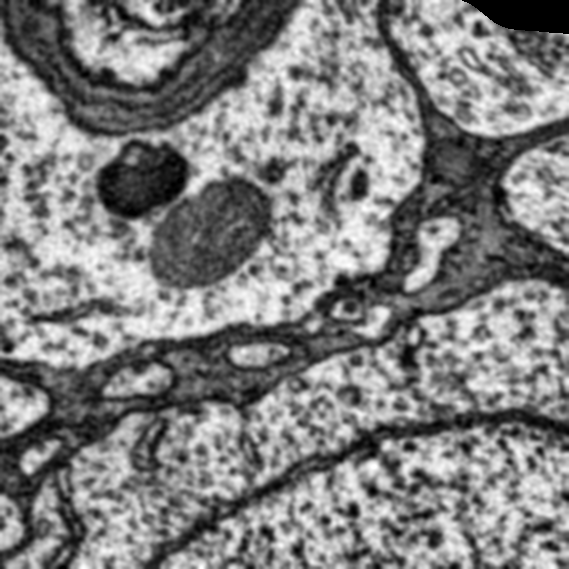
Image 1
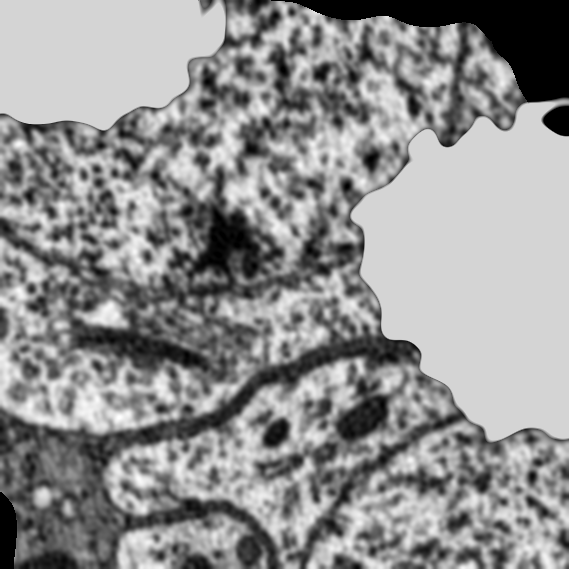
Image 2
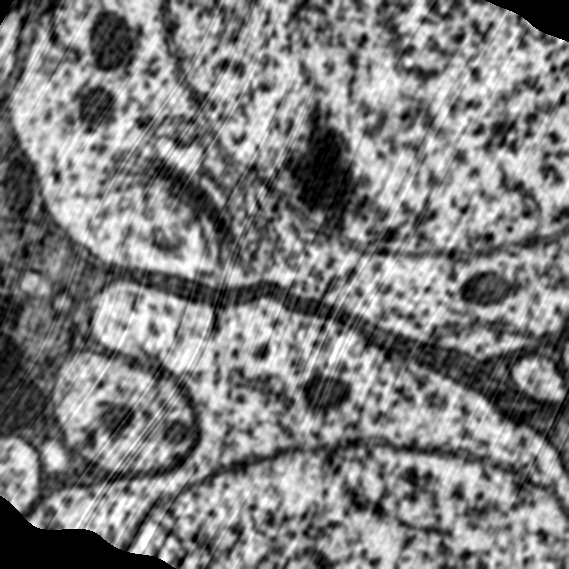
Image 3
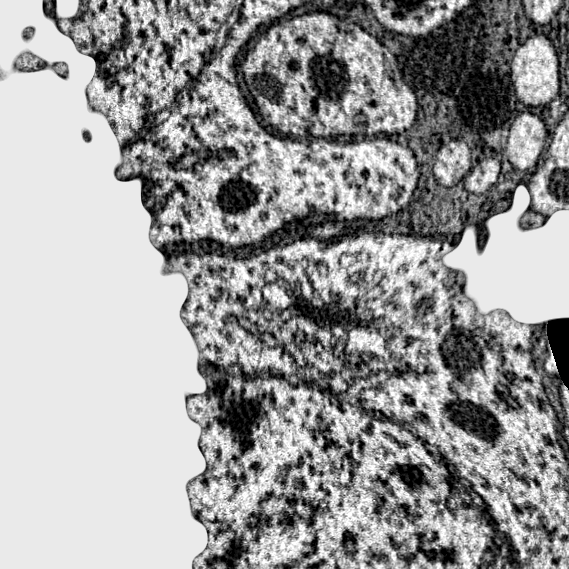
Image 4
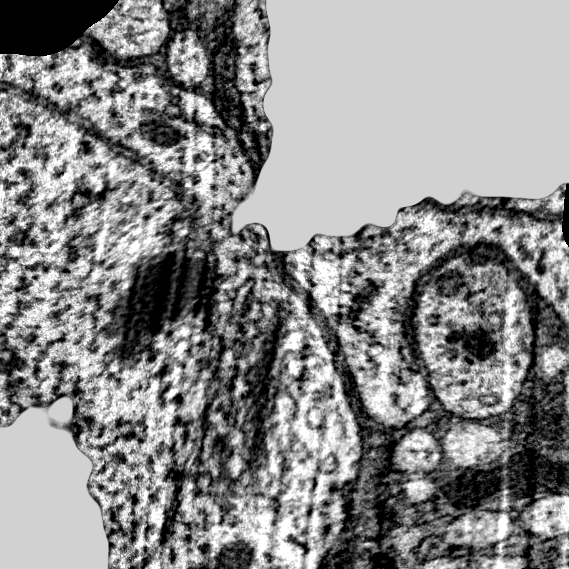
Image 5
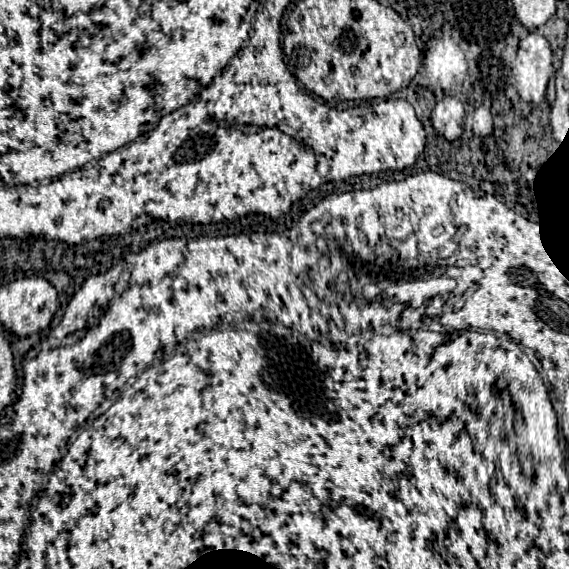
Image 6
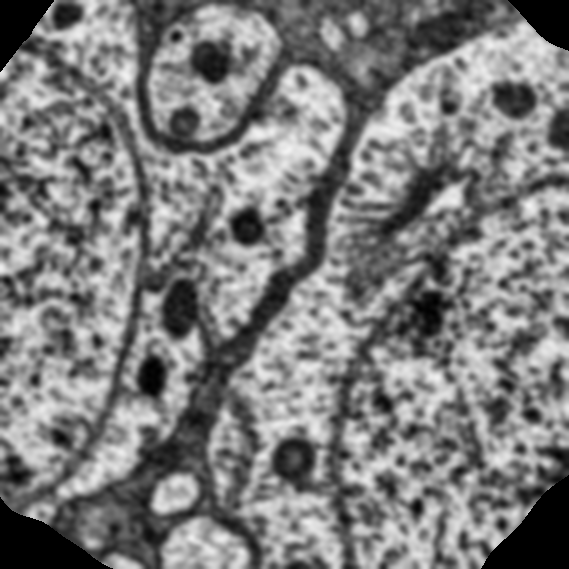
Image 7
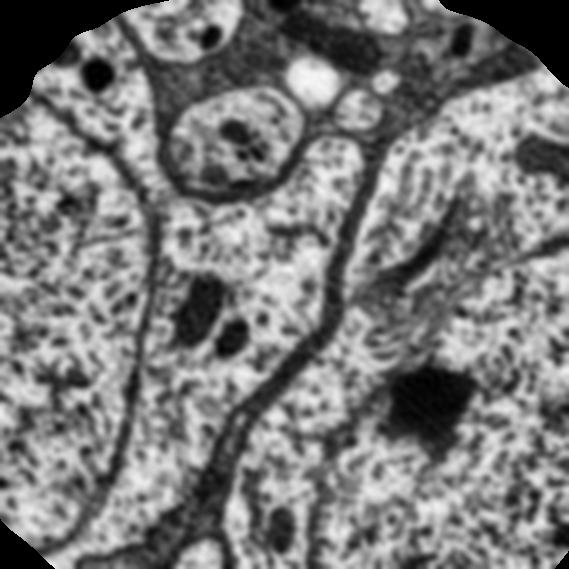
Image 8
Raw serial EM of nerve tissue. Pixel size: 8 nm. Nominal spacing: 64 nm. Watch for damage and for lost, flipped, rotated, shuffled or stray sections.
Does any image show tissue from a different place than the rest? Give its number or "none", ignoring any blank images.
1

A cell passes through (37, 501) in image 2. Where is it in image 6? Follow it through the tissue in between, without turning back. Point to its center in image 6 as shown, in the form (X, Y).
(483, 124)

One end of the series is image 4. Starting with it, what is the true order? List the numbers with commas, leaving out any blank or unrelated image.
4, 7, 2, 3, 6, 5, 8

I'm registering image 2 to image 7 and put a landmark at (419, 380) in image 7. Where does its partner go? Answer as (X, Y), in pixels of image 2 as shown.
(269, 207)

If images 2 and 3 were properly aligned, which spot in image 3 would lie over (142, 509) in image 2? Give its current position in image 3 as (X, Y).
(110, 345)

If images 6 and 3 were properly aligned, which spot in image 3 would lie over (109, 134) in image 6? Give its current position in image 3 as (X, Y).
(382, 468)

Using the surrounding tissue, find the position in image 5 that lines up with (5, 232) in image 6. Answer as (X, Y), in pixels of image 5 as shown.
(236, 21)

